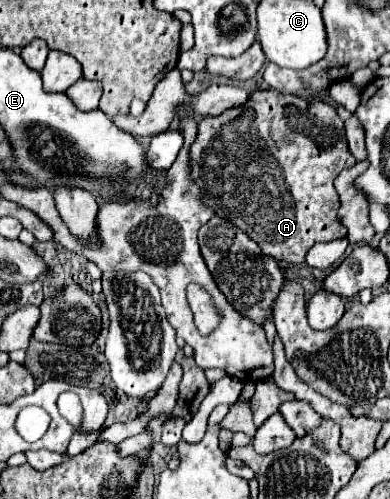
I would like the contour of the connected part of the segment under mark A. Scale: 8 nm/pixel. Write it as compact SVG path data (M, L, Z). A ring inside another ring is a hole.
M256 89L256 91L252 91L244 105L226 109L220 117L202 117L198 121L196 141L190 147L190 177L200 189L202 203L206 207L210 207L216 215L226 217L230 223L234 223L238 229L242 229L252 241L256 241L260 245L262 253L274 257L276 261L286 261L286 263L304 263L304 257L306 257L308 249L314 243L318 243L318 241L326 243L326 241L334 241L334 239L346 237L348 229L338 221L340 199L338 199L338 193L334 189L334 179L338 177L340 171L350 169L354 165L356 165L356 159L354 159L354 155L350 153L350 149L346 145L344 123L340 121L340 117L336 115L336 109L332 105L328 105L328 103L324 103L320 99L310 101L310 99L302 99L298 95L284 95L284 93L278 93L278 91L272 91L272 89ZM260 113L270 113L270 129L268 129L268 133L260 131Z

